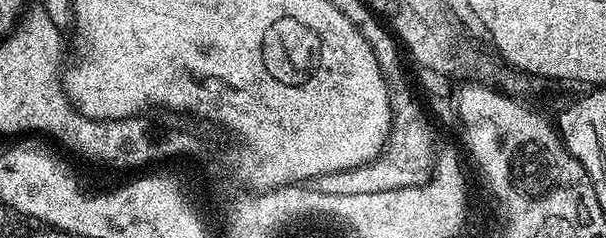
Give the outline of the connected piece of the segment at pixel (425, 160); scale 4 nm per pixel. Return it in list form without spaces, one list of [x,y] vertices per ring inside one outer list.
[[[421,105],[416,110],[416,116],[392,117],[392,130],[388,135],[388,140],[384,145],[383,151],[371,163],[353,171],[352,178],[355,178],[353,187],[357,191],[370,190],[372,193],[377,193],[418,187],[427,183],[433,175],[434,153],[436,150],[436,145],[434,146],[434,134],[427,119],[429,120],[429,117]]]

